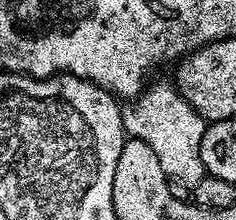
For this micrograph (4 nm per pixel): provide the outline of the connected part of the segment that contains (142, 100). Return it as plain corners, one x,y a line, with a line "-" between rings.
172,83
152,84
122,109
126,135
130,139
147,142
174,179
188,186
195,185
206,175
201,160
201,144
207,122
183,99

